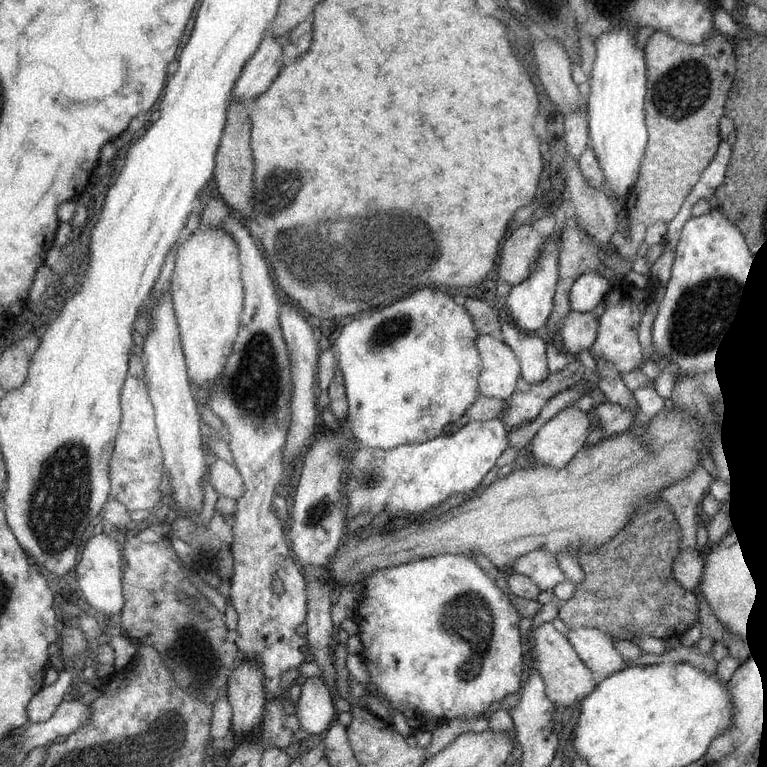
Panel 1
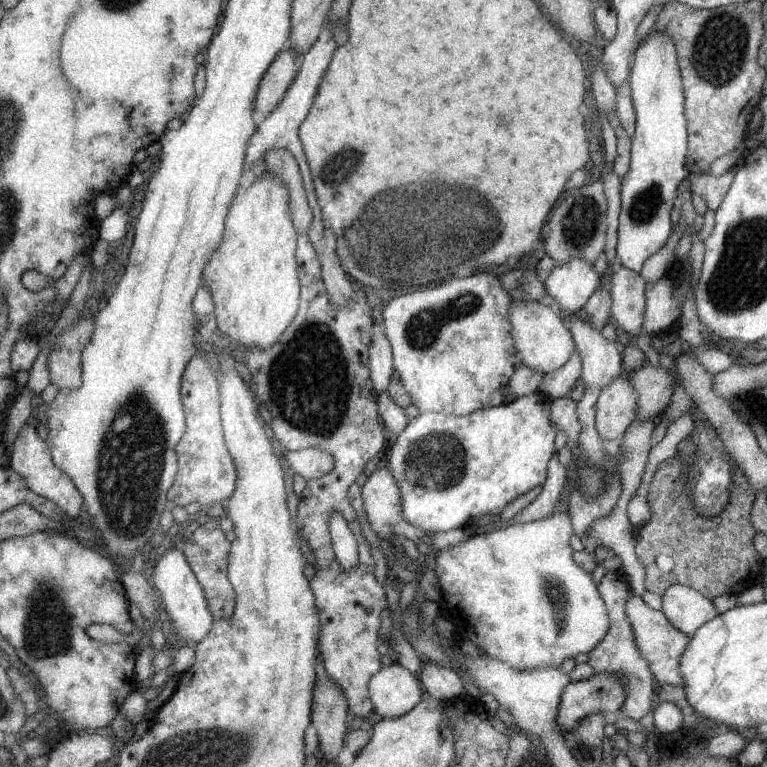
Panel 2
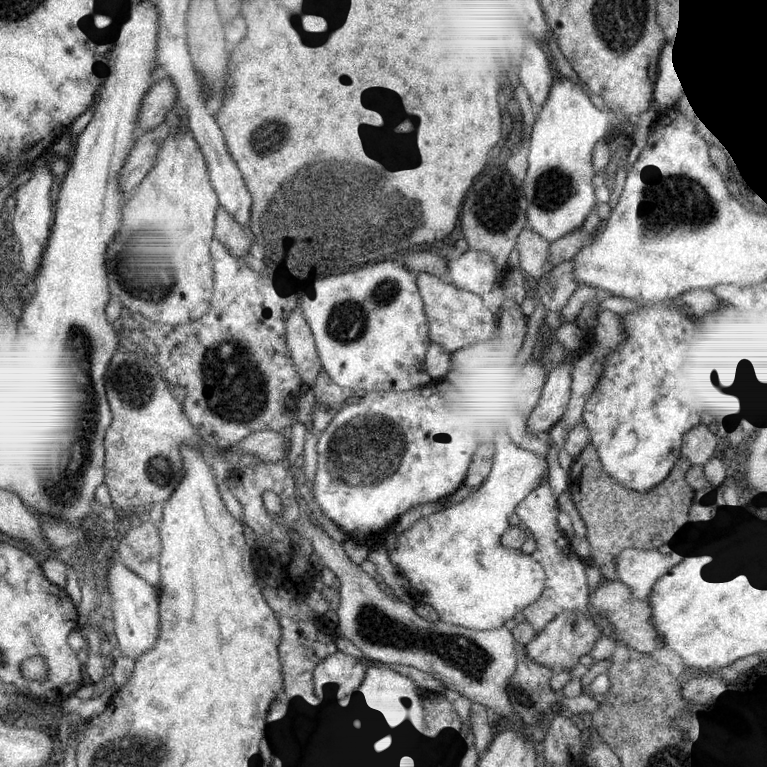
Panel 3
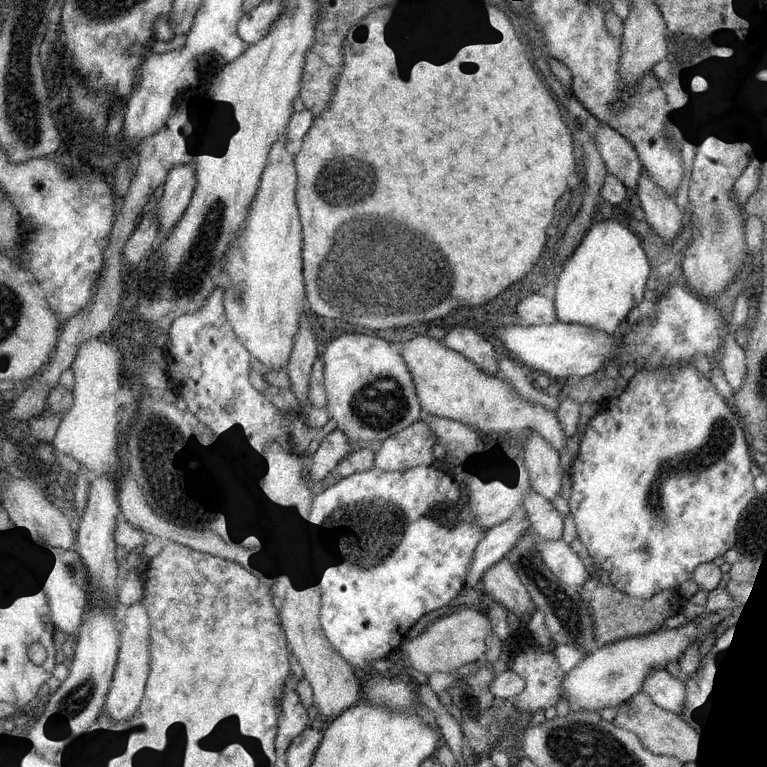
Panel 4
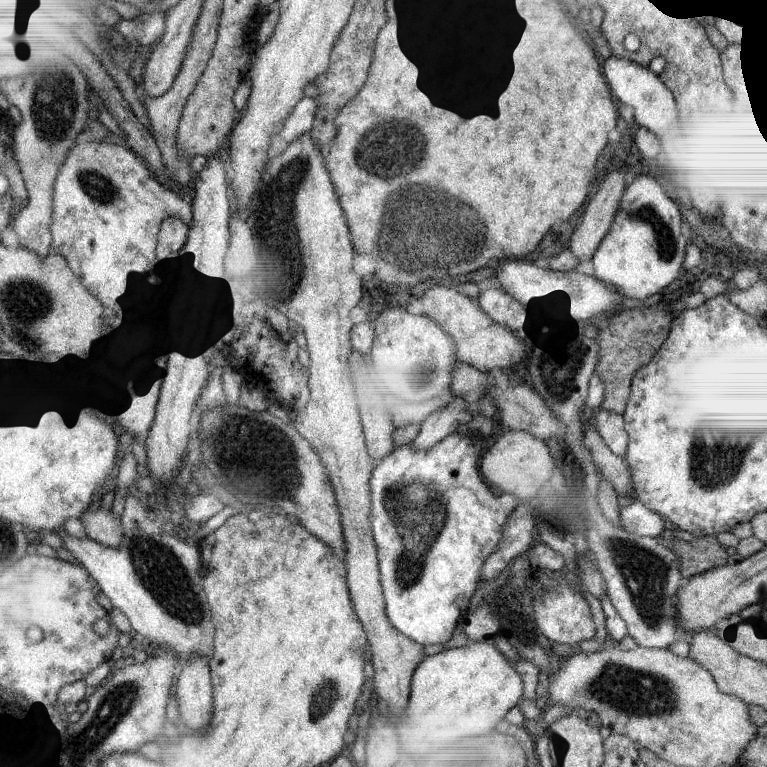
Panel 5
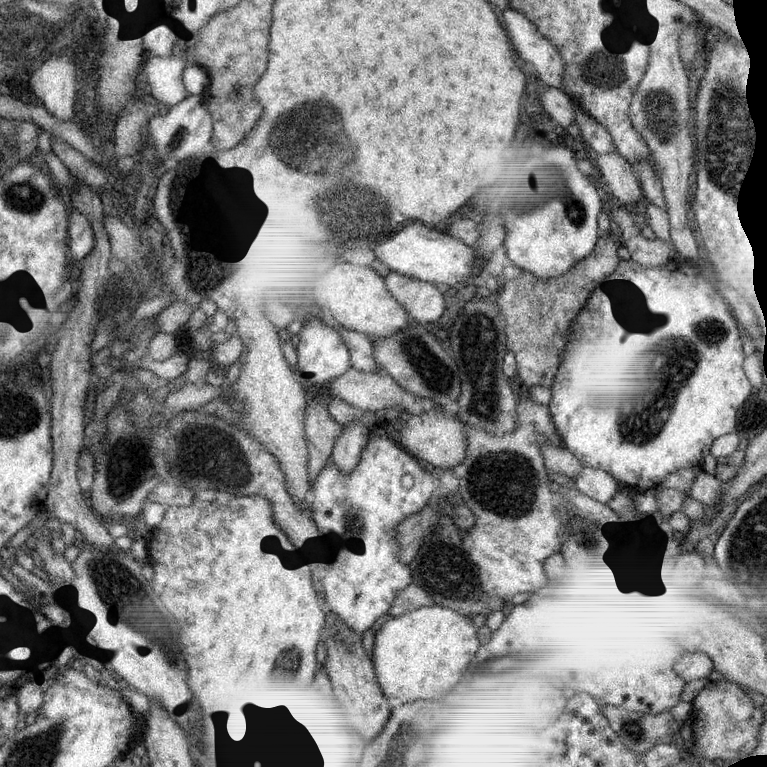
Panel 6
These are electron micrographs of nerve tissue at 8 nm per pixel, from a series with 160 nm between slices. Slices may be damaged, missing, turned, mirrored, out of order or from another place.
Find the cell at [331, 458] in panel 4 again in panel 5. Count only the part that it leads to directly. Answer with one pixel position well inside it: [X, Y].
[403, 414]

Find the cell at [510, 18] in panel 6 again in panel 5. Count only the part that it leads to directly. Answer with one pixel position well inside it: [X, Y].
[654, 108]

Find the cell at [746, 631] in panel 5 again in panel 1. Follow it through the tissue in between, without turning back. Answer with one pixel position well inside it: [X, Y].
[592, 647]

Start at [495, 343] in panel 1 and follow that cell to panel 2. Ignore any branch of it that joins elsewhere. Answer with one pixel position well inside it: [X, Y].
[545, 342]

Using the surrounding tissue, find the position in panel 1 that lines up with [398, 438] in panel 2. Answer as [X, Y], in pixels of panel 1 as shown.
[332, 460]

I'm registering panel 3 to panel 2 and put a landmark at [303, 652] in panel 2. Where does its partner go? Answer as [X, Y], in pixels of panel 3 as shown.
[249, 641]

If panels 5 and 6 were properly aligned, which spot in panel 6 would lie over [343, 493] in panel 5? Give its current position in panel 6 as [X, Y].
[277, 478]

